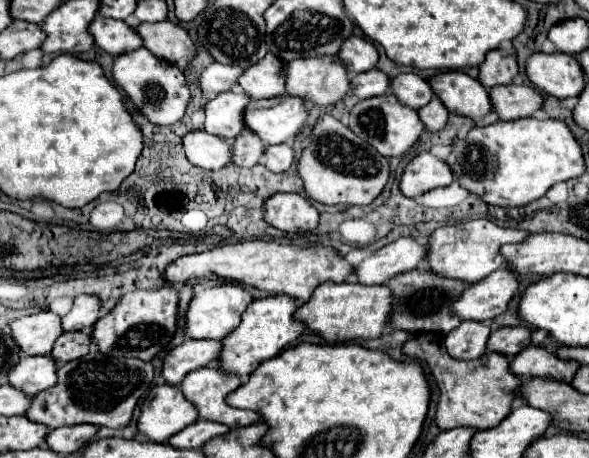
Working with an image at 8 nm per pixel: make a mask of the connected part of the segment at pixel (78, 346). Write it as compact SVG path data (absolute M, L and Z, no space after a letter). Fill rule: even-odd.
M66 332L56 340L50 356L56 358L58 362L70 362L86 356L90 352L90 346L92 346L90 332Z

